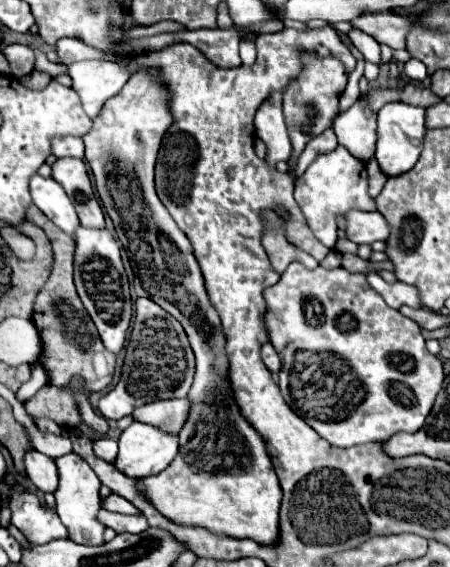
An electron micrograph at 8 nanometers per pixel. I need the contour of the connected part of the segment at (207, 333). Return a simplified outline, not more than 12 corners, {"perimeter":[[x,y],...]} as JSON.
{"perimeter":[[139,66],[83,136],[147,296],[197,358],[179,454],[137,482],[181,526],[279,542],[189,238],[159,202],[171,90]]}

